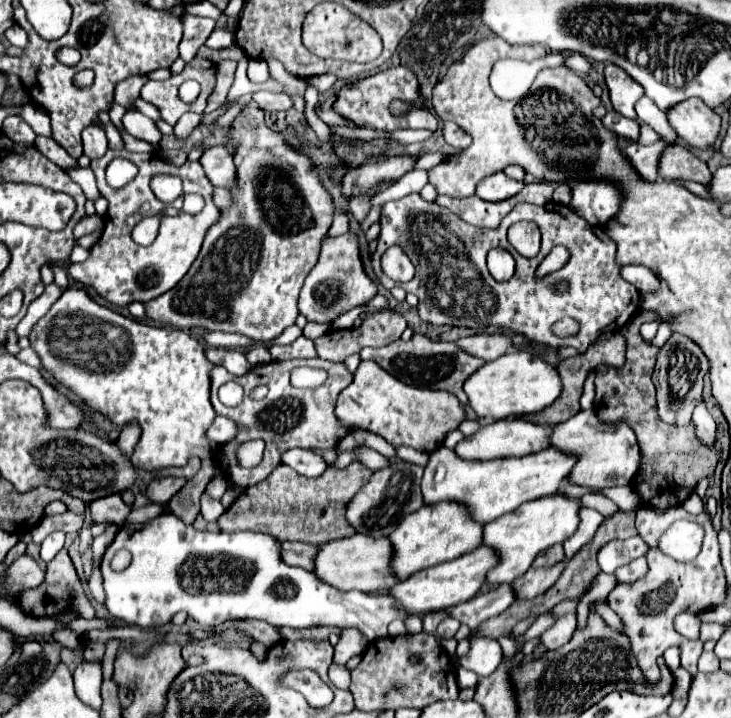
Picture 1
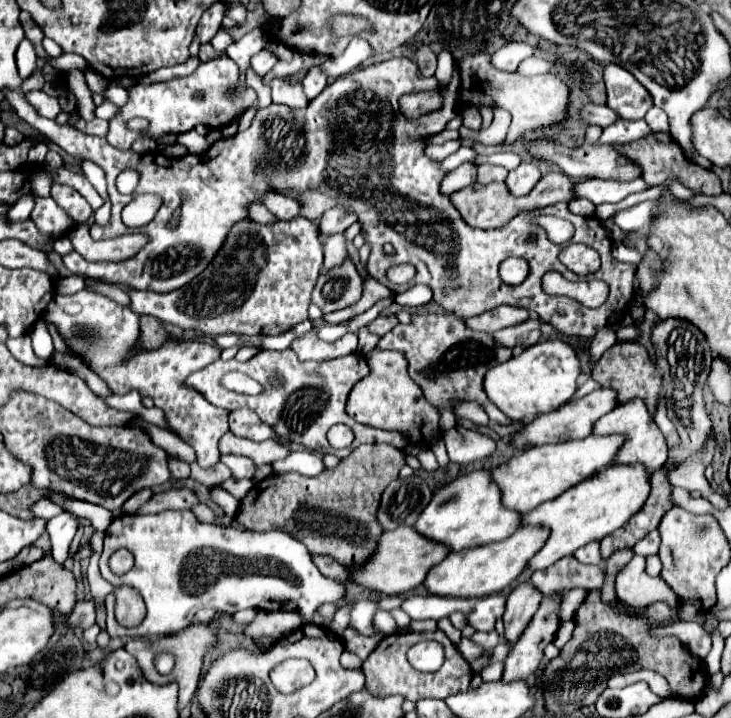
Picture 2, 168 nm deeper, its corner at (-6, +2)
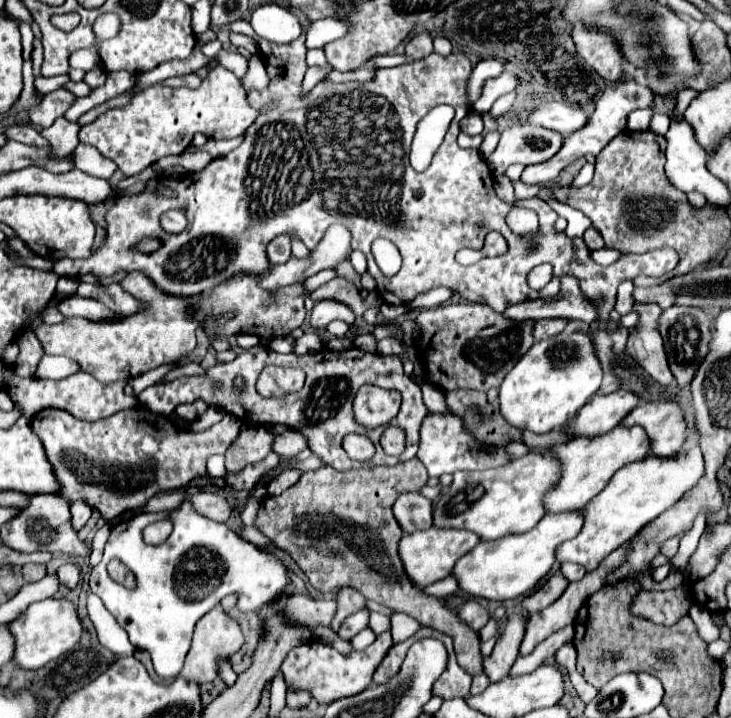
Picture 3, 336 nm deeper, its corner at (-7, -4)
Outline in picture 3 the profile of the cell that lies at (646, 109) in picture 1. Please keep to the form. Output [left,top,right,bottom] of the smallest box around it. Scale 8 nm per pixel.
[627,109,653,131]

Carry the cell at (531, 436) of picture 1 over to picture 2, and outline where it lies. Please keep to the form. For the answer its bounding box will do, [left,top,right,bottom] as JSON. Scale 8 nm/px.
[514,389,618,449]

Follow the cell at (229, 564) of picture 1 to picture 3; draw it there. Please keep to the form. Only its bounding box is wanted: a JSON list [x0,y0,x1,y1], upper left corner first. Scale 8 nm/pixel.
[89,499,291,679]

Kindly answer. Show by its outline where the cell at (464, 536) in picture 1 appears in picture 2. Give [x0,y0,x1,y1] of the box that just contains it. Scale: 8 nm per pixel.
[414,469,522,551]

